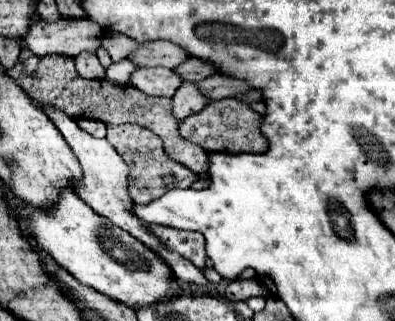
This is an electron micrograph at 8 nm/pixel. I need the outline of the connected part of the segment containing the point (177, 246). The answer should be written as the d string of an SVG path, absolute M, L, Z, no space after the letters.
M149 224L149 230L153 230L153 236L163 242L167 250L177 252L197 268L205 268L205 238L199 232L185 232L157 224Z

